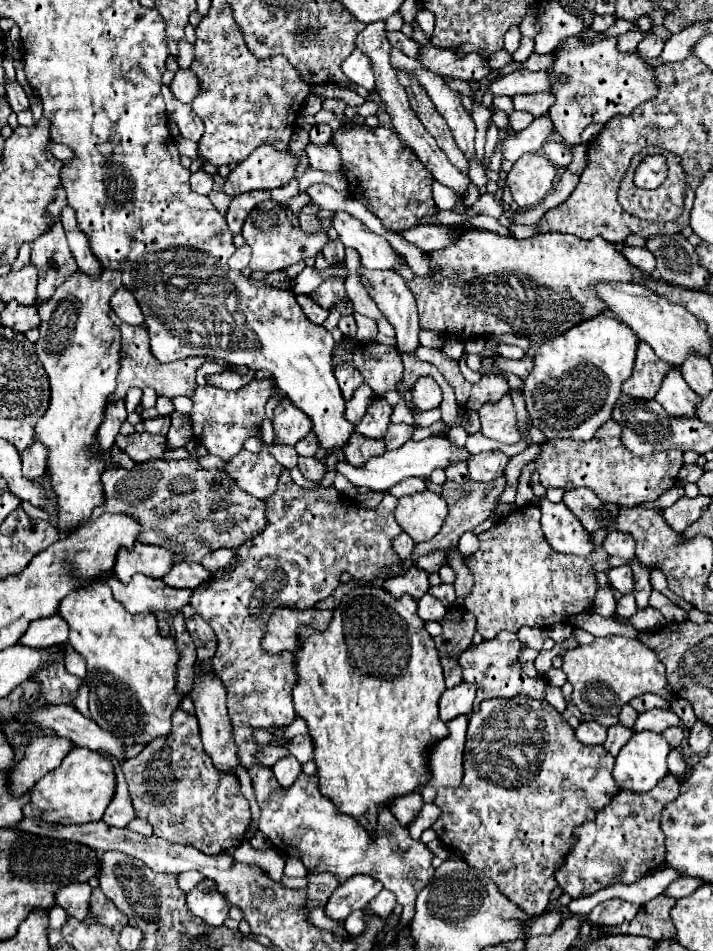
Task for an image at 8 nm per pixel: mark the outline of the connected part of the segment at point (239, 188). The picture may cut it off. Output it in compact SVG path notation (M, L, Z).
M264 144L256 148L244 162L232 168L222 190L228 196L240 196L252 190L272 190L290 182L296 166L298 158L292 156L290 150L280 152Z

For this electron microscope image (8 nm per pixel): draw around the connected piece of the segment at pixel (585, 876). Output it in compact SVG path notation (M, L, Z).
M668 772L652 792L618 792L608 806L596 812L592 822L576 828L576 846L556 872L558 886L572 898L588 896L612 884L632 884L648 872L664 866L664 832L660 830L660 812L680 792L680 780Z

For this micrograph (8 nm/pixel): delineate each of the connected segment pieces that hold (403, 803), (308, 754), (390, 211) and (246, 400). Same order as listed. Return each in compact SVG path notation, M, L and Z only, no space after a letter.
M412 792L408 796L400 796L392 802L390 806L390 812L396 816L396 820L404 826L404 828L410 828L410 824L416 820L416 816L420 814L424 802L422 802L422 796L420 792Z
M294 736L294 738L288 742L286 748L288 748L290 754L292 754L298 762L302 762L302 764L314 758L314 746L312 746L310 736Z
M362 126L362 128L348 130L348 132L338 130L336 134L332 134L332 142L340 148L342 172L348 180L350 194L358 200L364 200L366 208L382 222L382 226L386 230L392 230L392 232L408 230L408 228L416 226L424 216L434 216L438 212L438 208L432 200L432 180L434 180L432 174L424 168L424 164L420 164L418 156L398 140L396 132L392 132L388 128L380 128L380 126L366 130Z
M252 380L244 388L236 392L226 392L214 386L198 386L192 402L192 428L194 436L208 448L210 454L216 454L224 460L230 460L244 448L244 440L250 436L258 436L264 420L264 406L274 390L274 380Z

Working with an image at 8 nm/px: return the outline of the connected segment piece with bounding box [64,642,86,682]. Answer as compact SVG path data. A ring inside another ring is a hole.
M66 642L64 644L64 648L66 648L66 670L68 672L72 672L74 676L78 676L78 678L82 678L82 682L84 682L84 678L86 678L86 664L84 664L84 658L80 658L72 648L70 648L70 644Z

